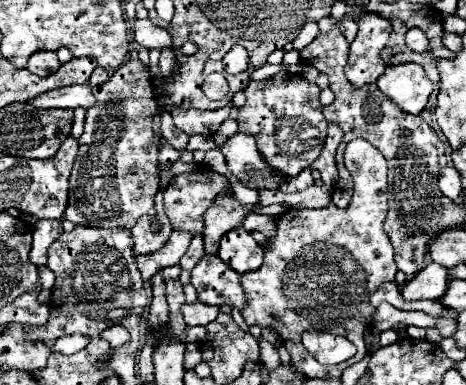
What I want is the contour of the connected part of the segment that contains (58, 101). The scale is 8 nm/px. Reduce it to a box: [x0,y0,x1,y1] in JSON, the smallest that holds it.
[27,84,95,110]

